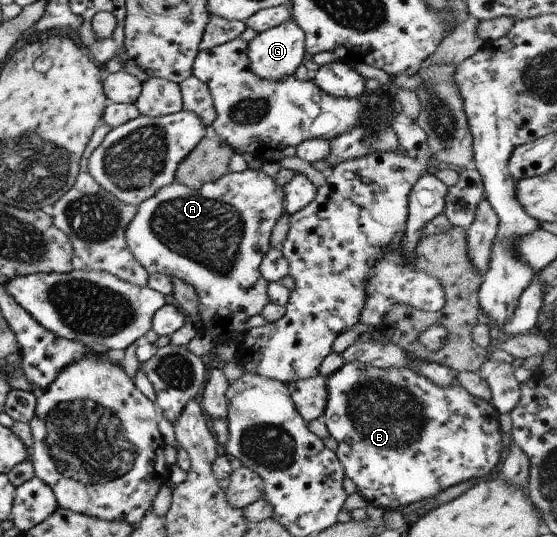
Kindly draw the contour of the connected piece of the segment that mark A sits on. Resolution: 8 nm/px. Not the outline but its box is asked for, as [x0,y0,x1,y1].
[125,169,283,345]

